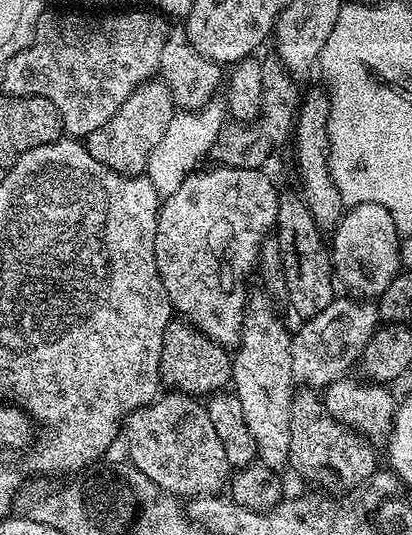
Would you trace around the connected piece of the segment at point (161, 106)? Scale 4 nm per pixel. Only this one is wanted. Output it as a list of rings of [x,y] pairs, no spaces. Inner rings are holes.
[[[163,80],[143,82],[136,91],[122,104],[119,114],[113,116],[102,128],[94,128],[86,139],[90,156],[109,166],[114,172],[129,176],[140,176],[145,173],[147,160],[154,144],[165,135],[170,118],[174,113],[172,93],[168,91]]]

